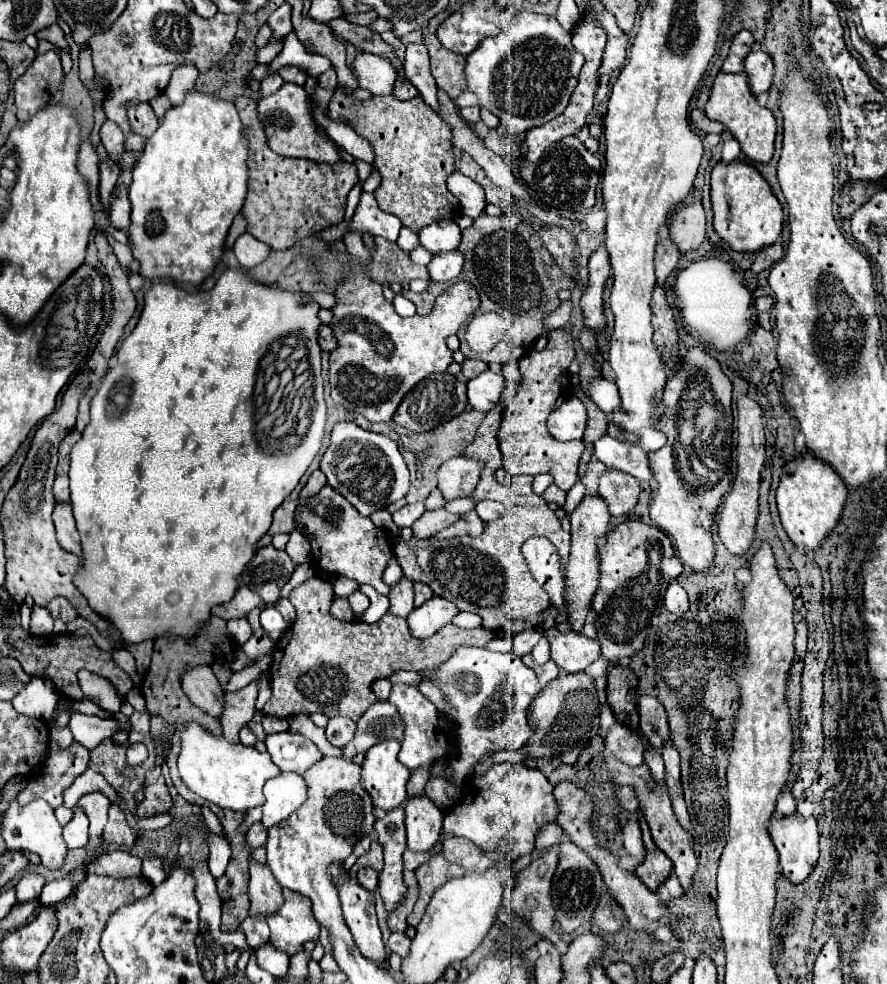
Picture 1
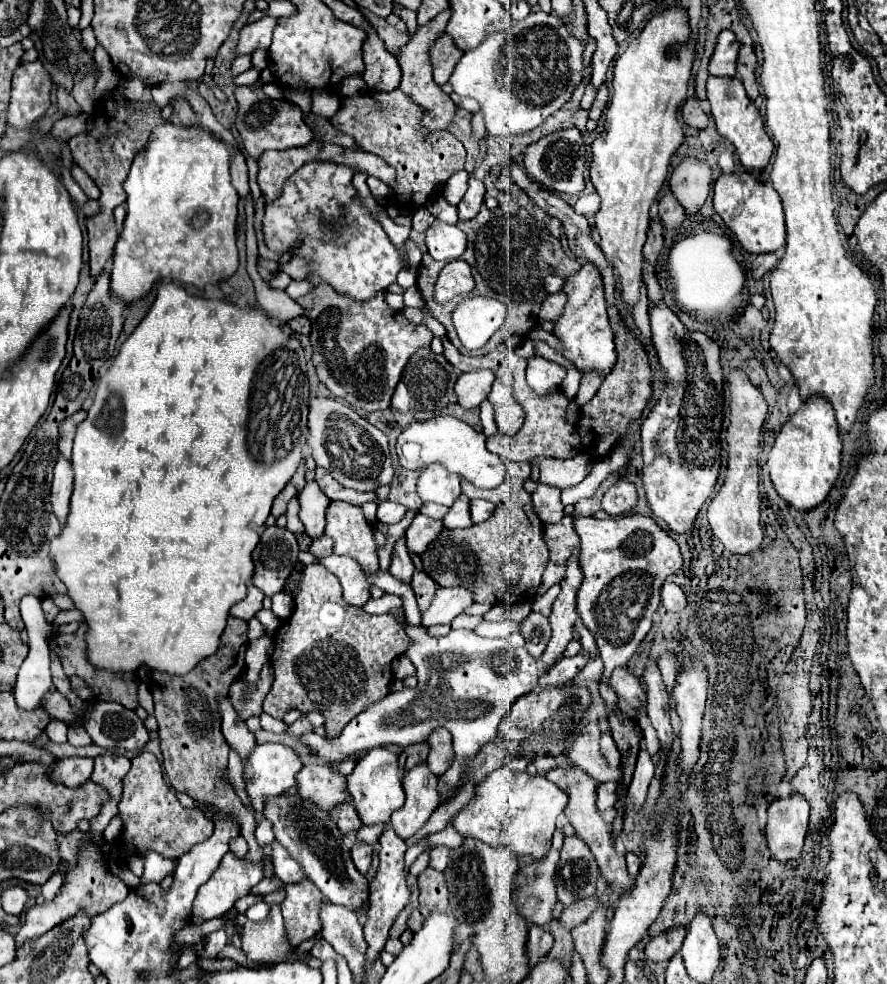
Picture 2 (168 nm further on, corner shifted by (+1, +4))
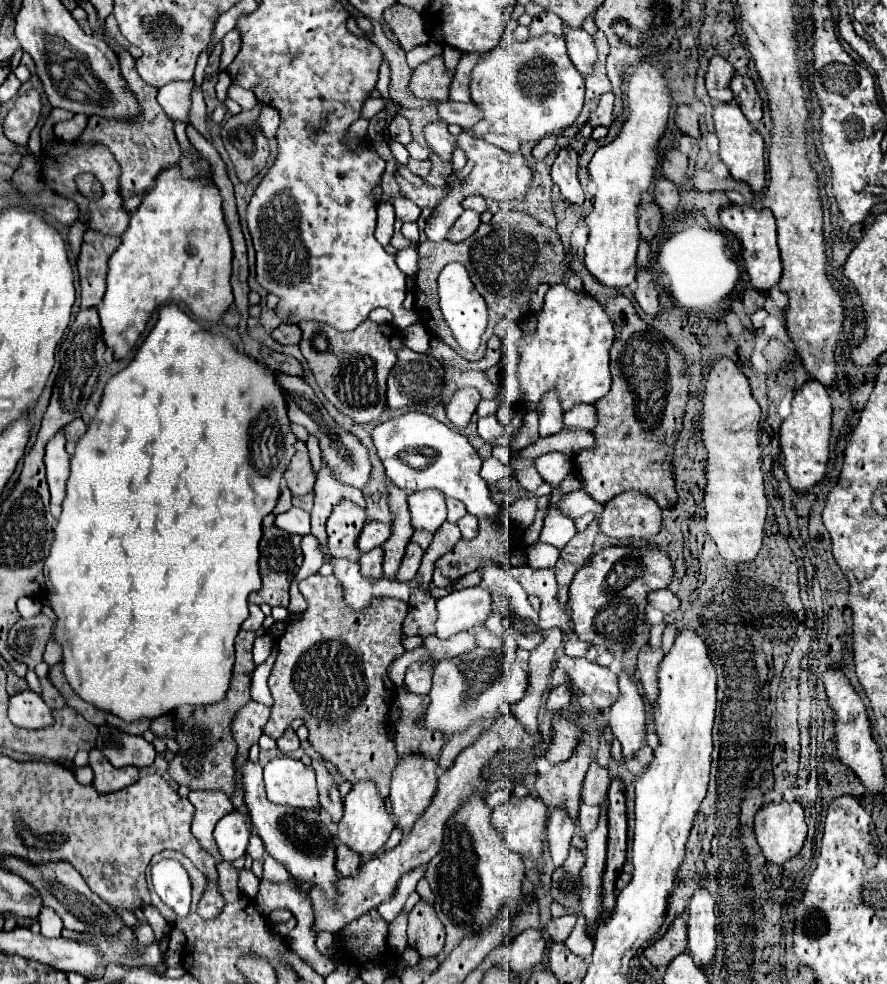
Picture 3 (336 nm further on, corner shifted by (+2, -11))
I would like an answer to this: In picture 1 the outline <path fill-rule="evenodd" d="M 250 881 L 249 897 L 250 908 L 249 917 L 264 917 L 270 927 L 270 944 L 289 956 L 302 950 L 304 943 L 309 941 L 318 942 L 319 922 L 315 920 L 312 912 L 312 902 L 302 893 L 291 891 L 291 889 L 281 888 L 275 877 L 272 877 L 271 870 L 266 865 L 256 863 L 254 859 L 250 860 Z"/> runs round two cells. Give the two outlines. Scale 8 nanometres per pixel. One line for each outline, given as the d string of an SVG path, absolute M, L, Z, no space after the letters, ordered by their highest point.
M252 858L249 870L249 917L274 916L284 903L281 885L277 883L275 877L272 877L271 870L266 865L256 863Z
M282 888L282 894L284 903L279 908L279 912L274 913L274 916L266 918L271 930L270 944L280 949L280 951L287 953L287 955L293 956L299 950L302 950L304 943L309 941L318 942L321 929L319 929L319 922L315 920L313 915L312 902L309 898L302 893L286 888Z

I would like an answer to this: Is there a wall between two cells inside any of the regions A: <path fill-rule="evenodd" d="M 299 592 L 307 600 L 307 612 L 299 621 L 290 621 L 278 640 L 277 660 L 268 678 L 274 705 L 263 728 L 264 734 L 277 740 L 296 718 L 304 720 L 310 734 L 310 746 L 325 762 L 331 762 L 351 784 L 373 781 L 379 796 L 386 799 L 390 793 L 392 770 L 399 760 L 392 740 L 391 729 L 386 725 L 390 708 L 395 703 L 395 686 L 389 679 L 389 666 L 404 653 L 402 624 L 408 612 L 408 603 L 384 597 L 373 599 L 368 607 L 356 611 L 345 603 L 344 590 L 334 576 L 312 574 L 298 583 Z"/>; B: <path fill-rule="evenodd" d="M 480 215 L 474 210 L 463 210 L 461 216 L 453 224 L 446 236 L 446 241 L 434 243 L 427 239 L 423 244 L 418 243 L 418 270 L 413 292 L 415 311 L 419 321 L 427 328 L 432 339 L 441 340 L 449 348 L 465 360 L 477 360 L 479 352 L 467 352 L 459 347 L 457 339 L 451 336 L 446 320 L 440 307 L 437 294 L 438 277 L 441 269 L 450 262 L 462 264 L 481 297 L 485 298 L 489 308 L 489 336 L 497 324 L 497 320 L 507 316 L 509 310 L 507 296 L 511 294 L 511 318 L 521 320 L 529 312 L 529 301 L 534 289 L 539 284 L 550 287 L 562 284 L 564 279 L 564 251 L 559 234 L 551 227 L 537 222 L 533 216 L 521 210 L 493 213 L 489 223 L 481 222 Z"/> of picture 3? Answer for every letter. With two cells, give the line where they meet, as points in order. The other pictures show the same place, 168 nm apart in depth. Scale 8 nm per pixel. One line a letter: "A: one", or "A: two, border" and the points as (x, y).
A: one
B: two, border (481, 224), (464, 240), (456, 243), (446, 241)

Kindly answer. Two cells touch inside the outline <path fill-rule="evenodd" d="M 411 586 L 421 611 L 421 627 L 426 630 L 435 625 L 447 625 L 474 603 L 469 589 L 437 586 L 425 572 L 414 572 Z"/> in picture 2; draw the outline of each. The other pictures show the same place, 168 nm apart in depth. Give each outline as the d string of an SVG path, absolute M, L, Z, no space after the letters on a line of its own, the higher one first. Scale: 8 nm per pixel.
M414 572L411 579L412 590L414 590L416 602L421 612L430 606L432 598L437 590L436 582L428 577L427 573Z
M440 587L428 609L421 612L421 627L429 630L435 625L447 625L474 603L473 593L463 587Z

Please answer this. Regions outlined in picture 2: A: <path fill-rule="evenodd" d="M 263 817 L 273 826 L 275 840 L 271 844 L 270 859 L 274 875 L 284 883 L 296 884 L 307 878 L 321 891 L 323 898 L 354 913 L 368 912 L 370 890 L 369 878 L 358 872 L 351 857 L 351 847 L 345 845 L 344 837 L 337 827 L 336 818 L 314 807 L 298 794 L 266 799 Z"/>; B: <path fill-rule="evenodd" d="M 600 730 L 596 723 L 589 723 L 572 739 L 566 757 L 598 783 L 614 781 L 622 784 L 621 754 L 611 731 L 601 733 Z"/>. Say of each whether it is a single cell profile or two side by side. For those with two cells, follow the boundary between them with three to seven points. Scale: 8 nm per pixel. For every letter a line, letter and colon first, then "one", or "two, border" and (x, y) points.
A: two, border (275, 840), (297, 862), (306, 877)
B: two, border (601, 733), (598, 738), (599, 751), (611, 765), (620, 766)

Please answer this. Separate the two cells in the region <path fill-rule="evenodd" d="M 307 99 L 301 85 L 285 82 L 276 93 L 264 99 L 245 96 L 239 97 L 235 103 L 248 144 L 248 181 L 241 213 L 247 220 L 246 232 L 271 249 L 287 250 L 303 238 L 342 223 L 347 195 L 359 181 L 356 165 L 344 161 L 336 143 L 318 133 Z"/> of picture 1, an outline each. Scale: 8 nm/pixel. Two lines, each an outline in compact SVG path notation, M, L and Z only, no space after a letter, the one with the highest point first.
M285 82L276 93L264 99L257 99L257 116L263 125L267 145L277 155L284 157L311 159L330 164L340 161L342 157L336 143L318 133L313 116L310 115L307 99L305 89L290 82Z
M245 96L235 103L248 144L248 181L241 213L247 220L246 232L271 249L287 250L297 241L343 222L347 195L359 181L358 169L342 158L330 164L277 155L267 145L263 125L257 116L257 102Z

